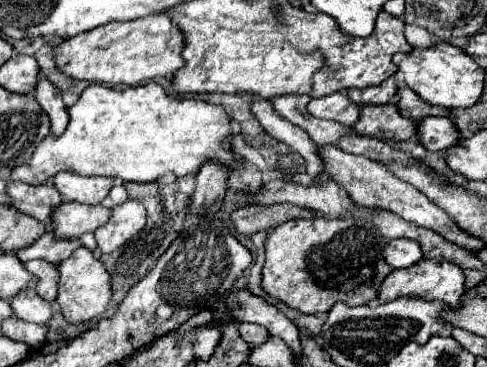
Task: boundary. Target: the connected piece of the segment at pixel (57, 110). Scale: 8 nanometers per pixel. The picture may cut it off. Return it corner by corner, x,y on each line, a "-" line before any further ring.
44,77
38,81
36,87
36,101
44,109
44,113
50,117
50,135
58,137
68,127
68,111
62,103
62,93

